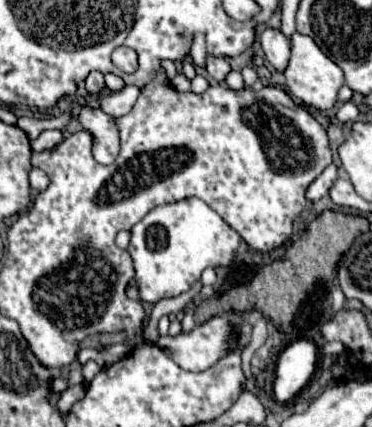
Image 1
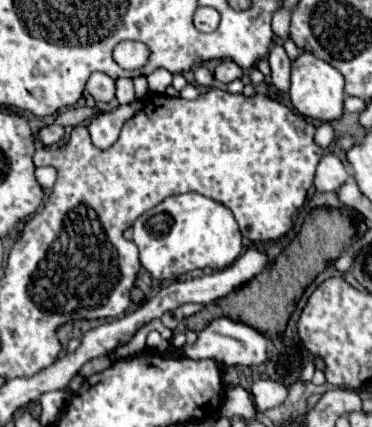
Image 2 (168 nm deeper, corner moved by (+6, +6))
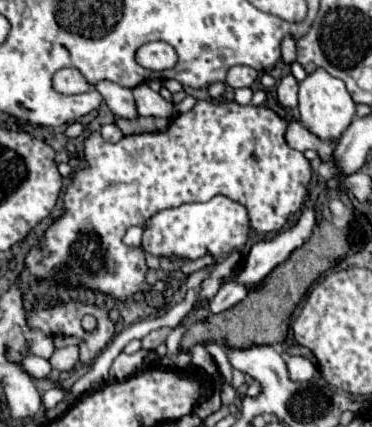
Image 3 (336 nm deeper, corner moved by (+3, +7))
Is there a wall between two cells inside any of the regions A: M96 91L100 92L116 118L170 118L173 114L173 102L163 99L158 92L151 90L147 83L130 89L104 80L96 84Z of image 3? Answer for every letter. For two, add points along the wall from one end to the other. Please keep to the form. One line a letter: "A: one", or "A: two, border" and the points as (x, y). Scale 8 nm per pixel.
A: two, border (132, 89), (134, 102), (140, 116)

